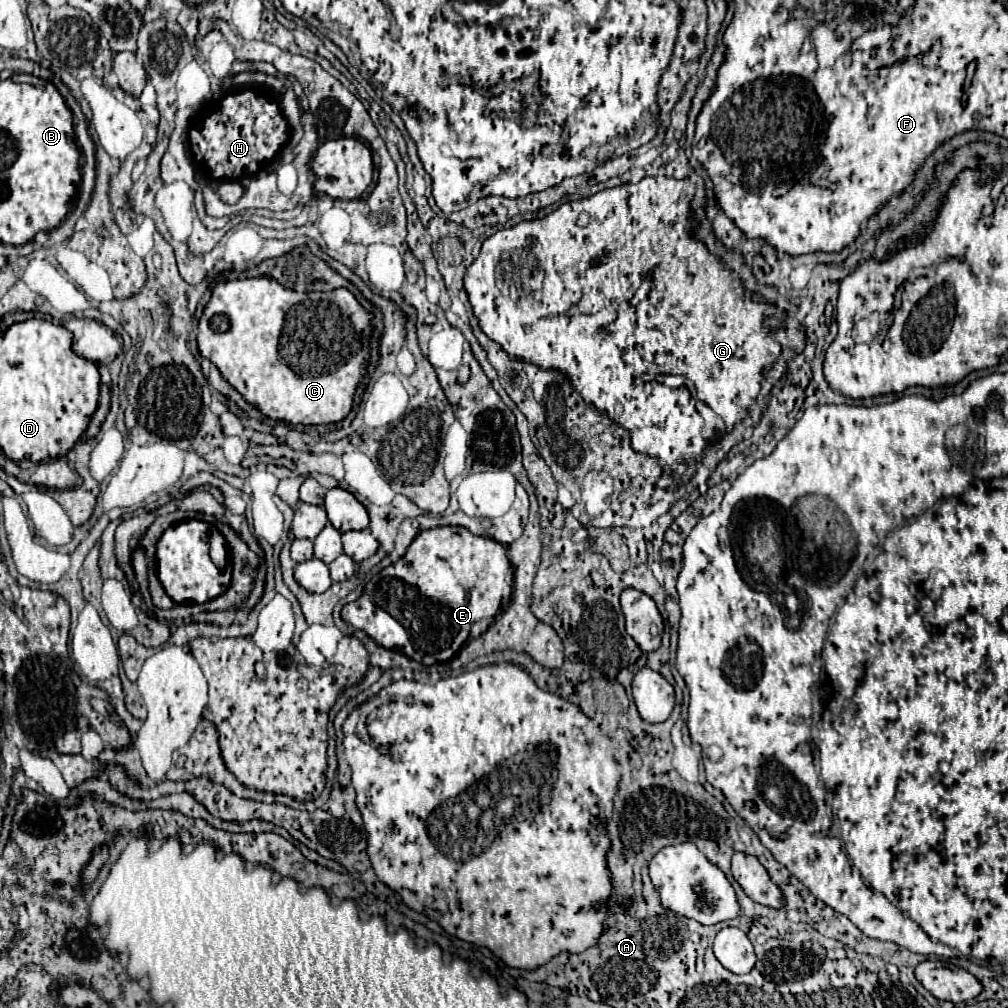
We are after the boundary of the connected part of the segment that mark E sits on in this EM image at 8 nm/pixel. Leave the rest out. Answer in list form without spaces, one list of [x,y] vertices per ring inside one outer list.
[[[439,526],[419,532],[407,552],[365,586],[367,590],[361,594],[361,598],[349,602],[341,610],[343,620],[367,632],[373,640],[377,640],[379,646],[397,650],[411,660],[431,666],[435,662],[451,660],[461,646],[469,644],[473,638],[477,638],[477,634],[483,634],[493,618],[501,614],[505,606],[509,606],[513,592],[513,568],[503,544],[485,536],[475,536],[461,526]]]

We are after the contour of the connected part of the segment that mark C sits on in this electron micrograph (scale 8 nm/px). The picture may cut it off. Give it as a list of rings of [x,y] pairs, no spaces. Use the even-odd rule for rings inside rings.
[[[257,276],[257,278],[243,278],[243,280],[233,280],[233,282],[221,282],[215,286],[209,304],[203,310],[203,316],[199,320],[199,332],[197,332],[197,342],[199,342],[199,352],[201,356],[209,358],[223,374],[223,378],[255,408],[259,408],[265,416],[273,418],[273,420],[283,420],[287,424],[333,424],[333,422],[341,422],[353,406],[353,396],[355,390],[361,382],[361,378],[365,376],[365,366],[369,360],[369,352],[371,352],[371,344],[369,338],[373,334],[373,326],[371,326],[371,318],[373,314],[367,312],[357,298],[347,290],[347,288],[337,288],[331,292],[295,292],[291,288],[281,286],[275,278],[269,276]]]

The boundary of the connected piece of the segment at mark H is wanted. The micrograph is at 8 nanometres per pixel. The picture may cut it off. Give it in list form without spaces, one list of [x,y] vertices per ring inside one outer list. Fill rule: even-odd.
[[[251,88],[227,94],[219,108],[207,116],[201,128],[191,136],[191,152],[197,162],[209,168],[217,180],[241,180],[253,176],[265,162],[273,160],[289,138],[289,124],[281,114],[279,102],[267,100]]]

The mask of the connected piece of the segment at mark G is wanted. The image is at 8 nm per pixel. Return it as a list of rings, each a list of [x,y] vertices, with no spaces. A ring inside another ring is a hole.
[[[667,176],[657,178],[643,178],[637,184],[621,184],[617,188],[609,188],[603,192],[597,192],[587,198],[579,198],[575,202],[561,204],[555,212],[551,212],[545,218],[519,222],[513,228],[505,228],[495,232],[483,242],[481,254],[477,260],[467,268],[465,274],[465,290],[469,294],[469,302],[473,306],[473,312],[479,320],[481,330],[493,338],[507,354],[513,354],[515,358],[525,358],[527,362],[537,362],[537,366],[553,366],[561,370],[563,374],[569,374],[569,380],[573,386],[577,386],[577,392],[585,398],[585,402],[593,402],[599,410],[605,410],[609,418],[619,422],[631,432],[631,446],[637,452],[653,454],[661,460],[665,474],[659,478],[659,488],[669,488],[685,482],[689,478],[687,470],[697,464],[697,458],[701,458],[701,450],[705,450],[705,438],[701,434],[705,420],[697,412],[697,400],[707,402],[715,414],[719,414],[726,425],[736,426],[747,413],[749,406],[753,404],[755,396],[761,390],[763,380],[763,368],[769,368],[775,362],[775,356],[779,352],[779,344],[773,340],[771,332],[763,326],[766,317],[781,318],[784,311],[775,310],[775,306],[757,304],[743,298],[743,288],[739,282],[739,276],[735,272],[729,272],[723,268],[723,264],[697,240],[691,236],[691,230],[695,228],[693,218],[689,216],[689,202],[693,198],[693,184],[689,180],[675,180]],[[581,212],[589,214],[589,224],[579,226],[577,218]],[[653,270],[653,286],[647,298],[639,306],[631,306],[631,298],[635,290],[641,286],[641,280]]]

